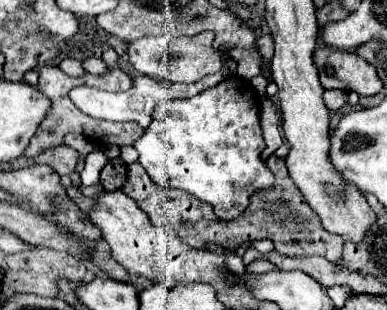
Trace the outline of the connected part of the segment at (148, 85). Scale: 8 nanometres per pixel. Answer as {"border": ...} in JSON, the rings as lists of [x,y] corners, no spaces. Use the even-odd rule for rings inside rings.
{"border":[[[135,75],[133,77],[133,87],[127,91],[117,91],[117,93],[109,93],[97,87],[75,87],[69,97],[71,101],[87,115],[95,117],[95,119],[110,120],[115,122],[135,121],[146,129],[151,121],[153,109],[155,109],[155,101],[161,97],[163,93],[163,85],[157,79],[151,79],[147,75]]]}

